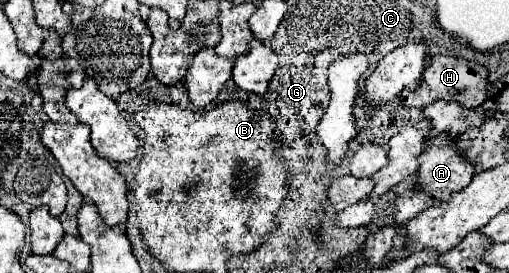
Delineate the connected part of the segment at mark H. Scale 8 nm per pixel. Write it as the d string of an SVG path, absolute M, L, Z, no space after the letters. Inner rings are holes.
M434 55L430 65L426 67L426 71L420 77L420 85L416 87L416 91L408 91L404 89L400 99L406 107L426 107L432 101L438 99L446 99L446 101L458 101L462 107L480 107L486 99L488 93L488 71L484 65L476 63L476 61L468 61L462 57L452 57L452 55Z

